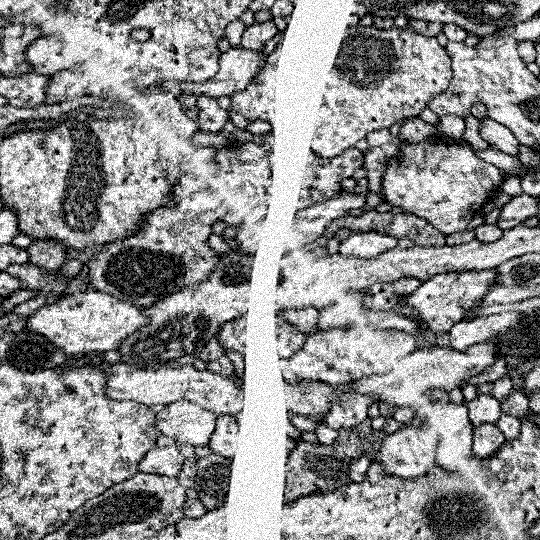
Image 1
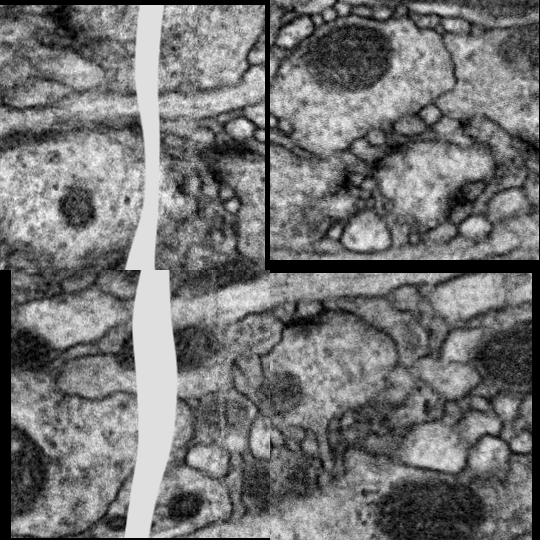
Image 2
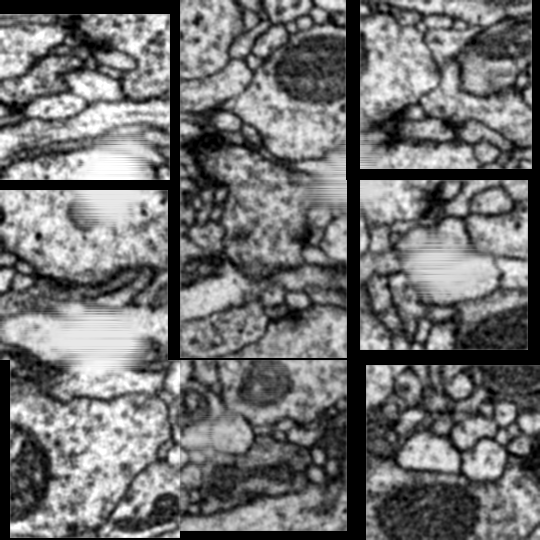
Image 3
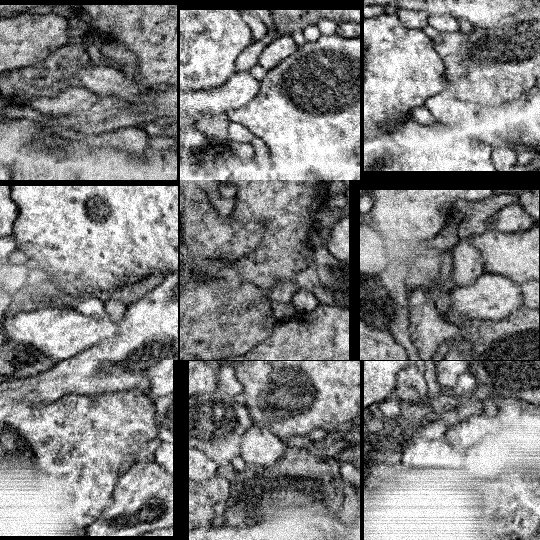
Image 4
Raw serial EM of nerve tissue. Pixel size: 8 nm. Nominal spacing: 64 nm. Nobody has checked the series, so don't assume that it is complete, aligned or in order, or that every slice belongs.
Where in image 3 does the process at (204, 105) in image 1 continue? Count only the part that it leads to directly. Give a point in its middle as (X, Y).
(224, 121)

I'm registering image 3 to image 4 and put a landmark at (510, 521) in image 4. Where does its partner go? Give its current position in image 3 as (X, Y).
(506, 526)

